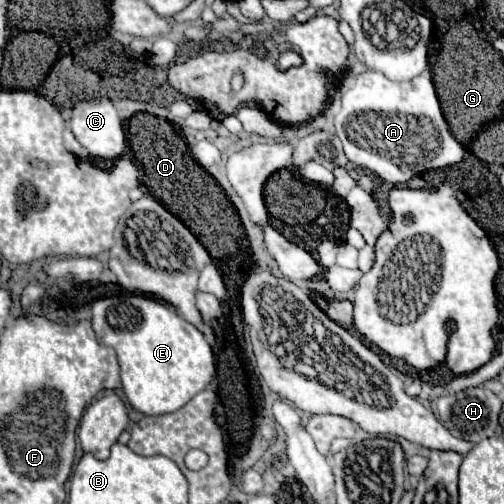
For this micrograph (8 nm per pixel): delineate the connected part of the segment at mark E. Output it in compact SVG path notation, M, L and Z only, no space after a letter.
M105 297L91 303L91 325L97 335L97 341L105 347L115 349L119 361L119 375L121 375L121 389L125 399L133 409L143 415L167 415L181 409L189 403L199 391L203 391L209 381L215 377L215 359L209 343L205 341L203 333L181 319L169 305L147 299L147 297Z

